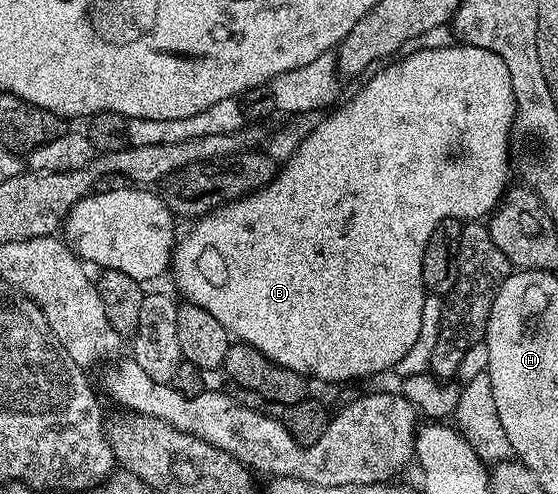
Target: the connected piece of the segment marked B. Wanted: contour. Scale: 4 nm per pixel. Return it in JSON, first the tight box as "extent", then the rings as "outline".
{"extent":[170,42,516,384],"outline":[[[452,42],[449,48],[420,48],[409,56],[403,56],[399,57],[401,60],[397,64],[388,62],[381,67],[385,67],[381,72],[373,71],[367,77],[369,80],[341,108],[334,109],[332,116],[325,115],[320,125],[302,140],[296,153],[283,161],[276,178],[268,183],[267,188],[250,192],[239,200],[231,200],[215,212],[199,217],[193,223],[196,225],[185,236],[183,233],[179,237],[172,253],[170,277],[187,303],[202,306],[202,310],[214,314],[229,337],[241,344],[254,346],[254,350],[266,354],[266,358],[295,372],[303,372],[313,381],[344,384],[347,380],[376,376],[402,363],[406,354],[419,345],[416,343],[420,340],[420,331],[426,325],[422,258],[426,254],[426,242],[430,242],[430,234],[434,234],[434,226],[443,220],[472,222],[487,217],[496,211],[510,184],[510,137],[516,103],[506,62],[490,50],[463,42]]]}

